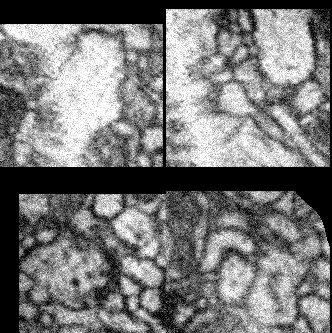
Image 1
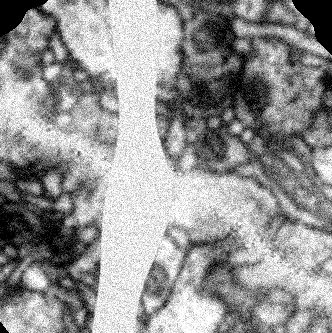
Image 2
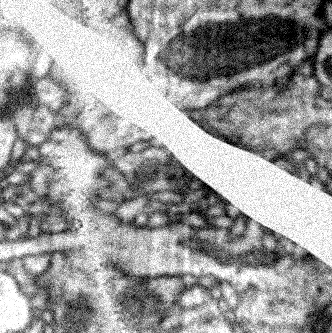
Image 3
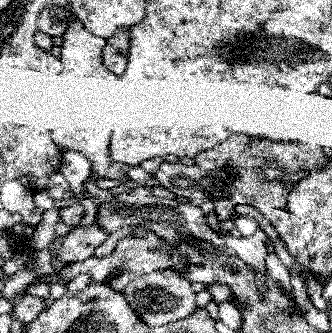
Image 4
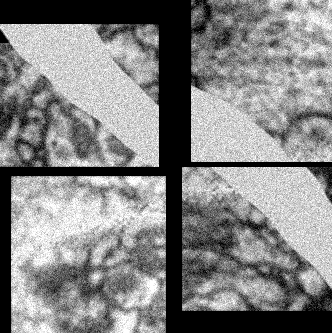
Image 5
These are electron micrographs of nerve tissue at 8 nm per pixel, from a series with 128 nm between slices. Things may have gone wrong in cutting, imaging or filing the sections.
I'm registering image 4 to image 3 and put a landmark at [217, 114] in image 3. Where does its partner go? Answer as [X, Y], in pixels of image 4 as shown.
[226, 153]

